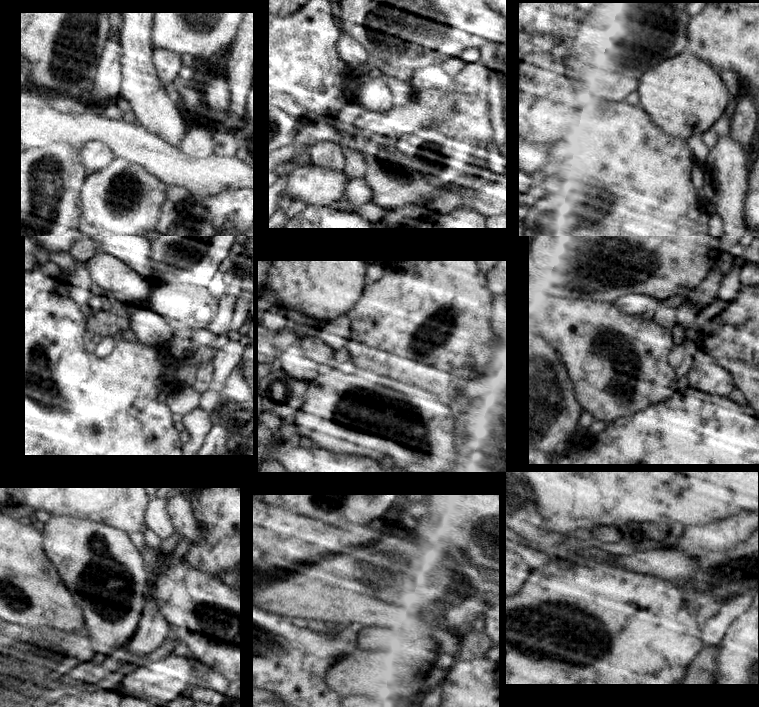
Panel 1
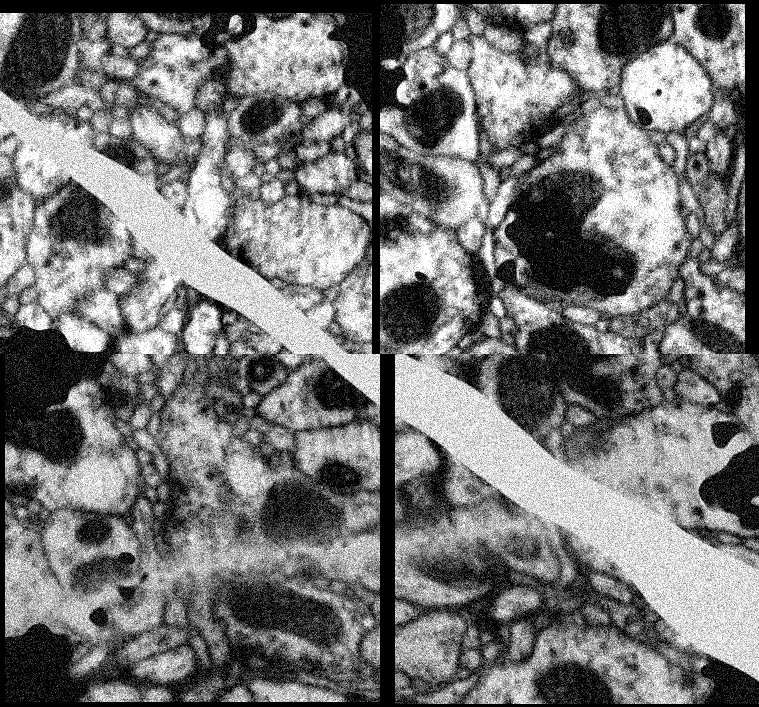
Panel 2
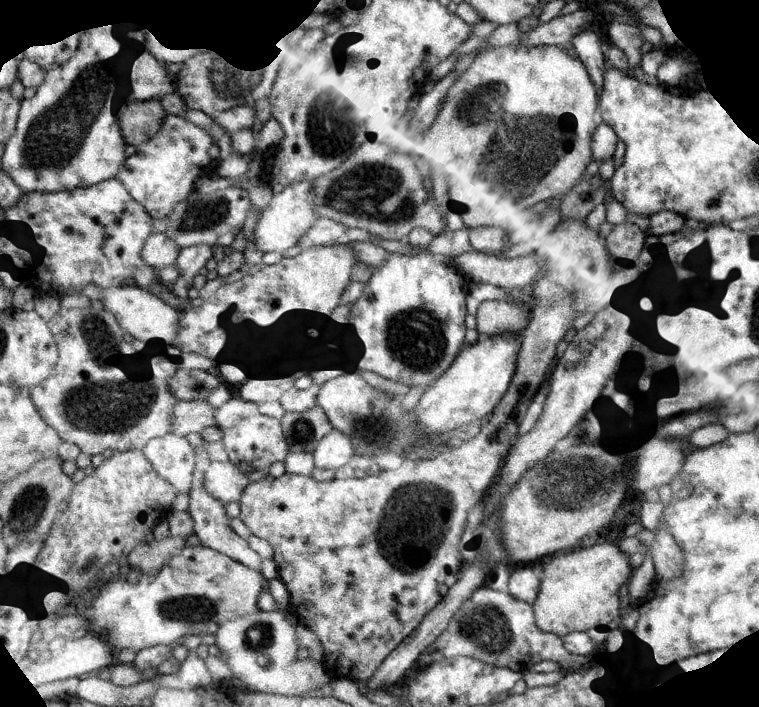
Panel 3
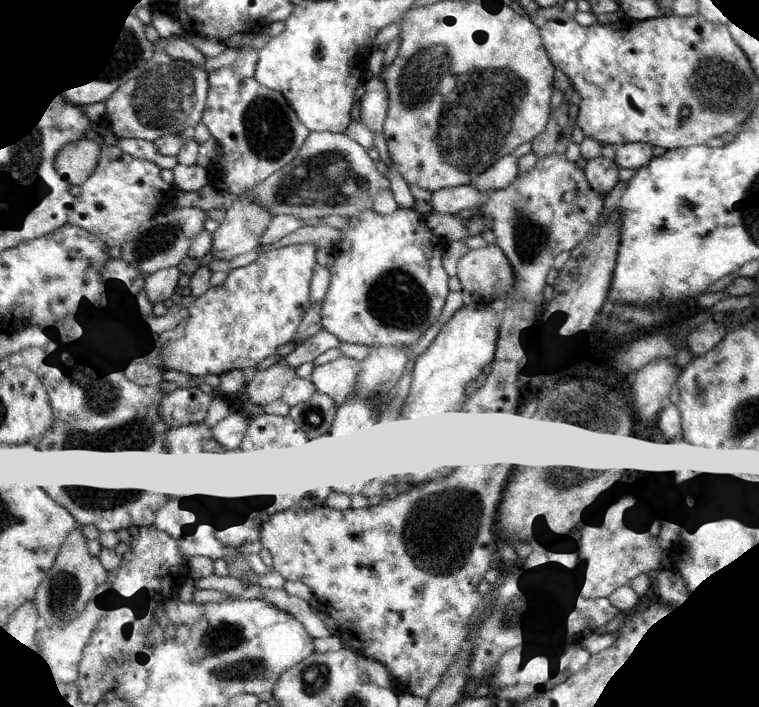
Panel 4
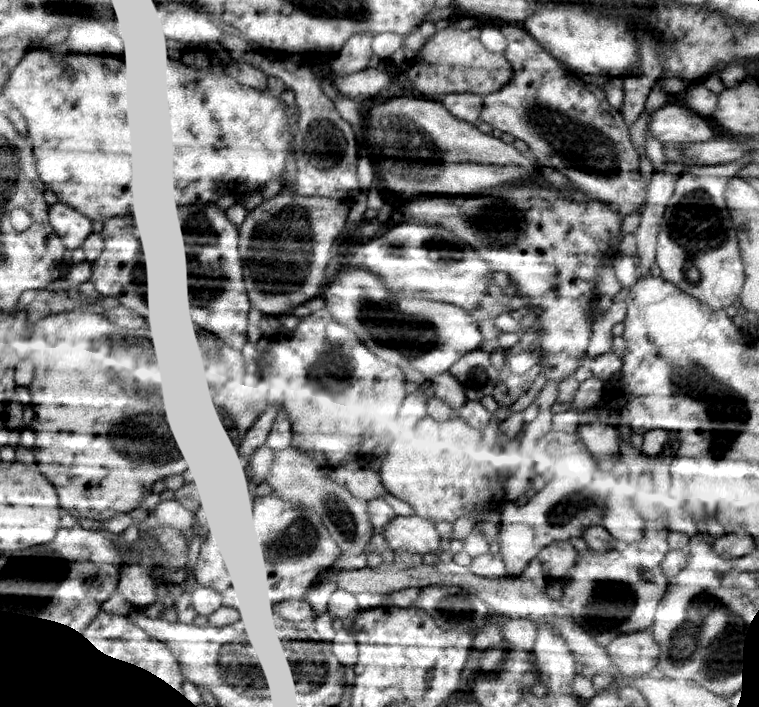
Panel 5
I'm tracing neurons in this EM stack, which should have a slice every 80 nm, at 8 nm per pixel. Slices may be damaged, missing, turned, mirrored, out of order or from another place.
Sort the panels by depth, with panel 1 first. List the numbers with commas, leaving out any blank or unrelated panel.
1, 5, 2, 4, 3

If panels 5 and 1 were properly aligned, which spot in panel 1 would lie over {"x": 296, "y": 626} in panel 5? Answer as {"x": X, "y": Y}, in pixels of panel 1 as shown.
{"x": 411, "y": 63}

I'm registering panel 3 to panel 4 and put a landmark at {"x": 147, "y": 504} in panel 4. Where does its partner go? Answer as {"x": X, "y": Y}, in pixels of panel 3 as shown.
{"x": 131, "y": 435}

